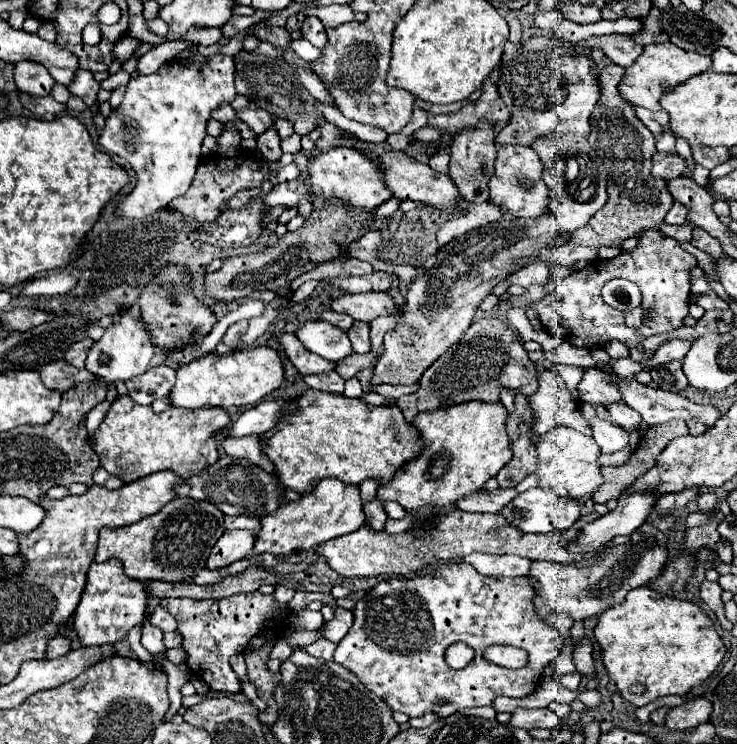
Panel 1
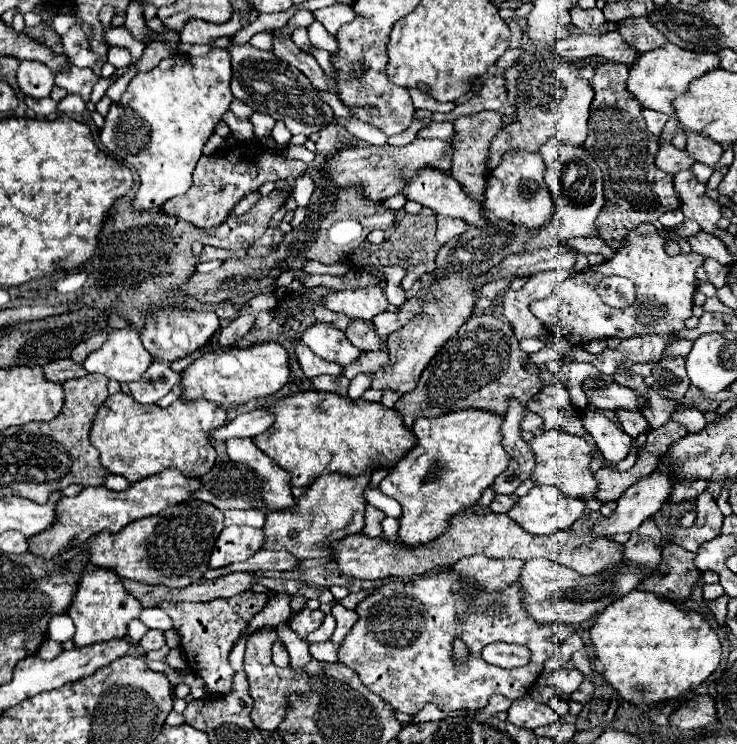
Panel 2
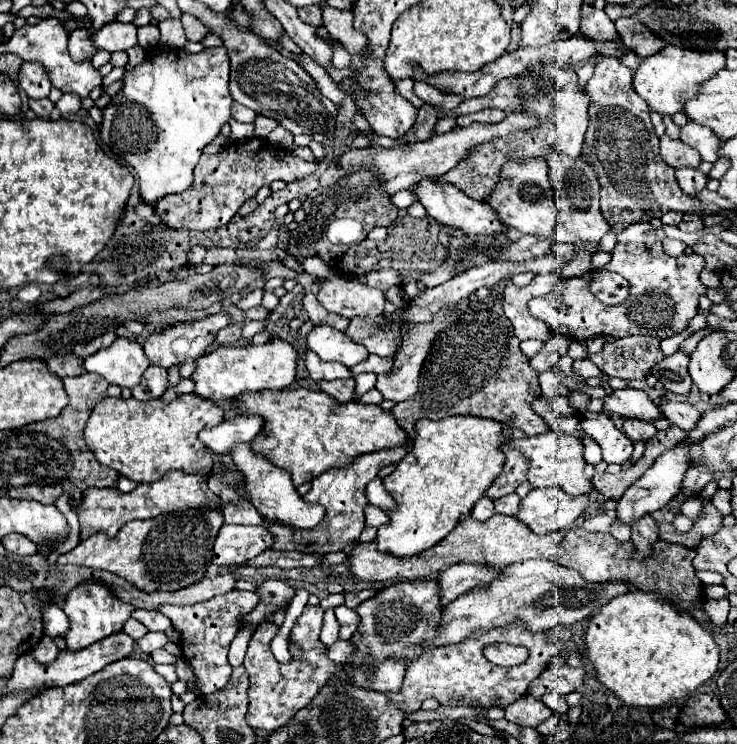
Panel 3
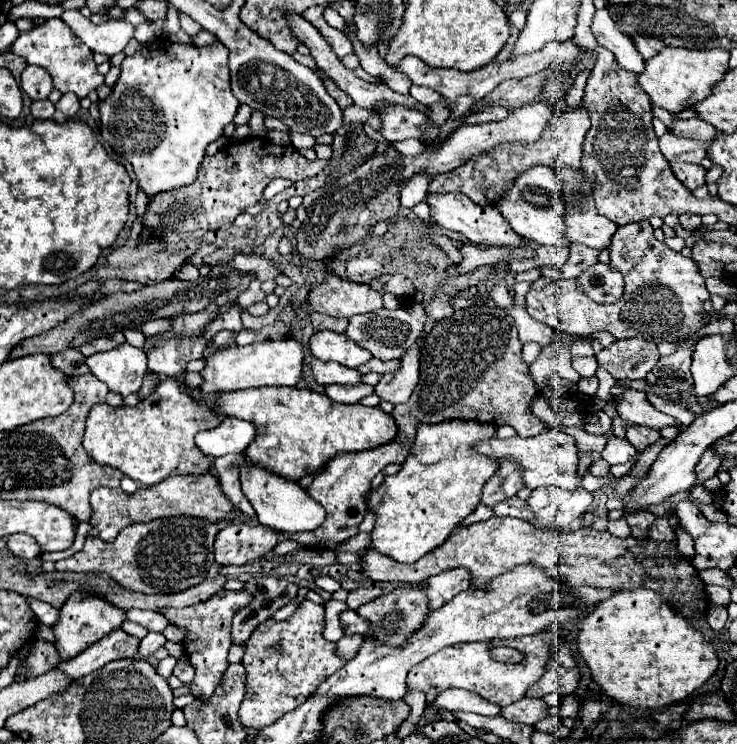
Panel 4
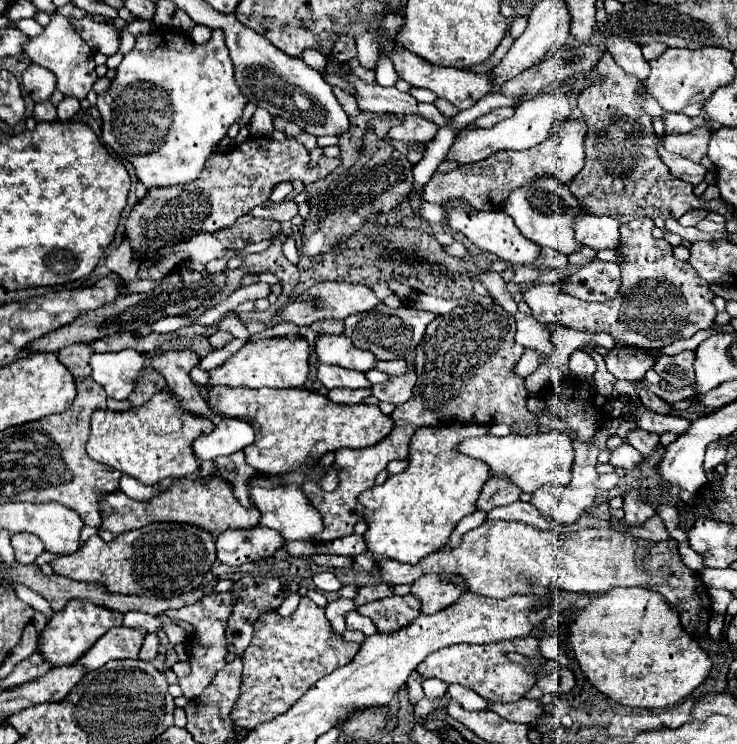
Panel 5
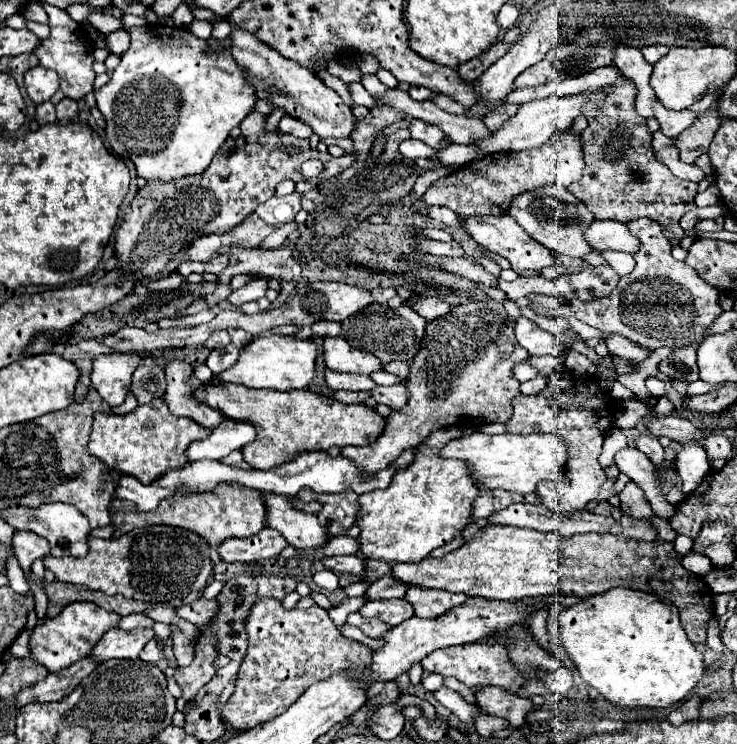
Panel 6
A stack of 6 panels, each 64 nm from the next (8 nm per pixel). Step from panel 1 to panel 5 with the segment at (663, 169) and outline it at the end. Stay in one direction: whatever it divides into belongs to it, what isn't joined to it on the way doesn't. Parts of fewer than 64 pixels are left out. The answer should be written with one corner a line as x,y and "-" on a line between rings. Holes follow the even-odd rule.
708,120
708,124
710,126
696,128
694,132
688,132
688,134
666,136
664,146
670,152
680,154
682,158
688,158
692,162
700,162
700,158
706,156
706,148
708,148
708,142
710,142
710,136
712,136
712,130
714,130
714,124
710,120

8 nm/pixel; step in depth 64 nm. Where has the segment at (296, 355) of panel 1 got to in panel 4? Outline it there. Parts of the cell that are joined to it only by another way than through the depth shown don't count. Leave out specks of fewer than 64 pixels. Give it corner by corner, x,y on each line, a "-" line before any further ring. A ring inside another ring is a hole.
312,360
312,372
318,384
330,386
330,384
342,384
342,386
358,386
362,384
362,374
352,368
344,368
336,362
320,362

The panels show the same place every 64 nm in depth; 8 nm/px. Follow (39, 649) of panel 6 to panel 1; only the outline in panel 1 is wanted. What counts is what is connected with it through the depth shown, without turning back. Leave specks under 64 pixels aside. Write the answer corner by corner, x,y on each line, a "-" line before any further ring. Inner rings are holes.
108,560
104,564
92,564
86,576
86,586
80,596
80,602
74,610
74,630
78,634
80,644
110,644
122,640
128,630
140,622
144,622
144,614
148,608
148,598
140,592
140,582
124,576
118,560

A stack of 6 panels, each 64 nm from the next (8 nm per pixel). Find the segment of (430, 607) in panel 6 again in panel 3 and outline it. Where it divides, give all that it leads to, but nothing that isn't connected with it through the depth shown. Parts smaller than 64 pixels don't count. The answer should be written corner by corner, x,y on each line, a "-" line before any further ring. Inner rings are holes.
456,564
448,570
440,572
436,582
440,586
440,604
450,604
460,594
472,590
474,586
484,586
492,582
500,572
488,572
488,568
480,568
480,564

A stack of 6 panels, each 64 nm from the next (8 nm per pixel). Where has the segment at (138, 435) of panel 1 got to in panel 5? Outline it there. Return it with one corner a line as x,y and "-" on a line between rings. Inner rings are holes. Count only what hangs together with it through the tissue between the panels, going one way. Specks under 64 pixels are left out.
162,390
140,408
130,408
128,412
96,410
86,452
92,460
134,476
142,484
156,484
168,476
180,478
196,472
198,460
192,456
192,442
202,434
210,434
212,428
210,420
176,410
172,394

